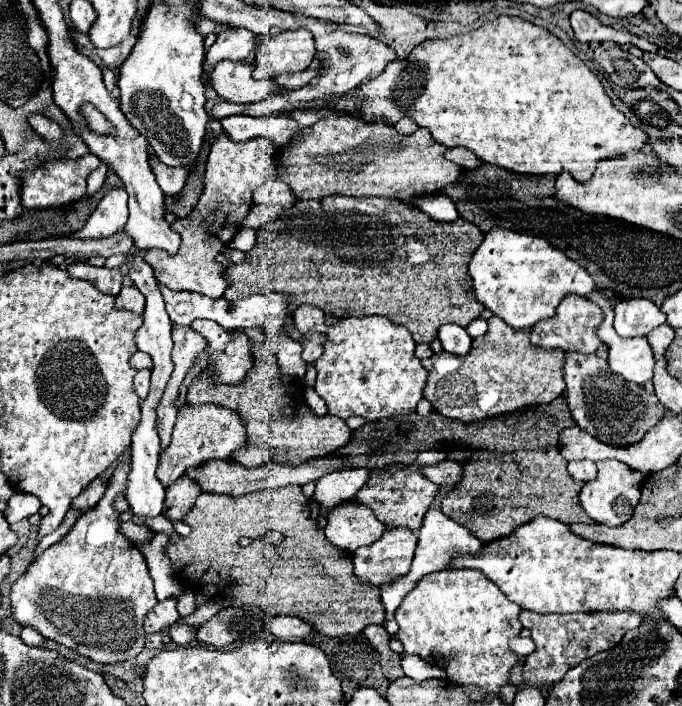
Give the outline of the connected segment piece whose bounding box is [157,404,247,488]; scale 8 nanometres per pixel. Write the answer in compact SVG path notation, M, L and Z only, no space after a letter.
M215 404L181 406L181 412L177 414L177 422L173 428L171 444L167 446L167 450L163 450L161 460L159 460L157 480L165 488L169 488L169 484L173 484L177 478L181 478L185 474L185 470L191 466L199 466L211 458L229 460L231 454L245 444L245 440L247 440L245 424L241 422L241 418L235 412L225 410L223 406L215 406Z

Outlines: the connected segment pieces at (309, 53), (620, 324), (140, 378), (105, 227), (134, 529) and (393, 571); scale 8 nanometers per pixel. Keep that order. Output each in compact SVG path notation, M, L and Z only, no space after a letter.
M307 28L281 32L261 42L255 56L253 76L257 80L279 74L303 72L315 58L315 42Z
M629 298L615 306L615 330L621 336L647 336L663 322L665 314L647 298Z
M139 370L135 374L135 392L139 398L145 398L149 392L149 376L151 376L149 370Z
M115 188L105 194L97 210L87 220L85 228L73 232L69 238L107 238L121 232L127 224L127 192Z
M123 522L121 532L135 544L147 544L149 542L149 528L143 524L133 524L133 522Z
M409 528L387 530L375 544L361 546L357 548L357 552L353 552L357 578L367 586L377 586L377 588L395 582L399 576L405 576L409 572L415 546L417 546L417 536Z

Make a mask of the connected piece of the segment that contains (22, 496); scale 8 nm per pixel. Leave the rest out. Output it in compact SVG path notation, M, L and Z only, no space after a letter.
M16 490L10 498L7 508L3 510L3 516L7 518L9 524L15 524L23 518L37 514L39 508L41 508L41 502L35 500L35 496Z

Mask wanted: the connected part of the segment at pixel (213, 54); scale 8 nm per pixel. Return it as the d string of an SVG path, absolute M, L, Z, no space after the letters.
M227 28L217 34L215 44L207 50L205 78L213 70L213 64L221 60L245 60L257 46L259 38L247 28Z

